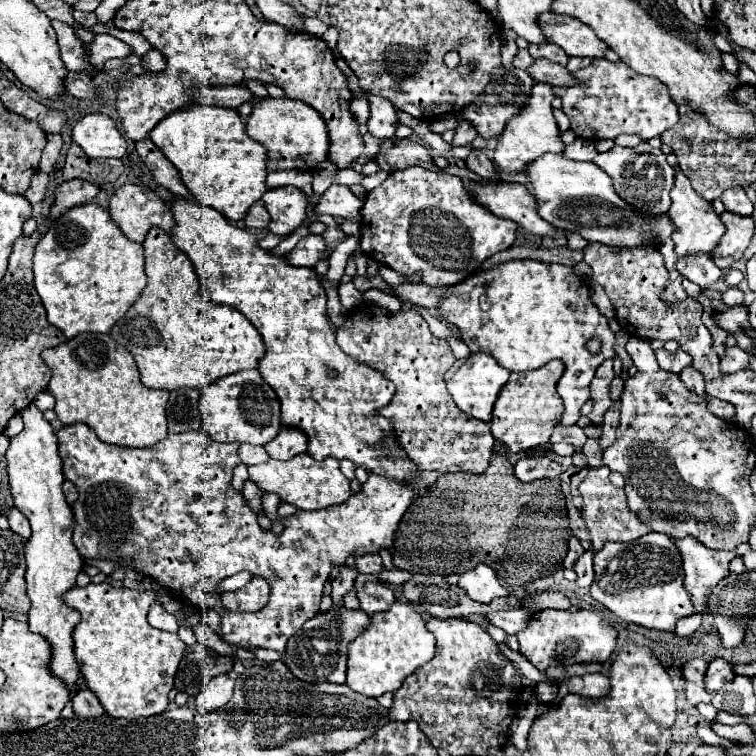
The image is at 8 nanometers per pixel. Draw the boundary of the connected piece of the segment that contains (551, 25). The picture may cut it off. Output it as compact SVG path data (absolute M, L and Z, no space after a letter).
M545 12L539 16L537 22L543 30L543 36L549 42L561 46L569 56L601 58L607 50L605 42L601 42L597 34L593 34L593 30L589 30L583 22L577 22L575 18Z

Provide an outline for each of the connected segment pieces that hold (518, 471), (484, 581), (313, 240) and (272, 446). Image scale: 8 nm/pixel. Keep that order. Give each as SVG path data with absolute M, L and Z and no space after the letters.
M523 458L515 464L515 476L521 482L533 482L539 478L559 478L563 468L551 458Z
M479 564L477 568L459 576L459 586L467 592L467 596L475 602L489 604L493 598L509 596L509 592L497 582L493 568Z
M305 236L303 240L299 240L299 244L285 256L285 260L291 266L315 266L319 262L319 258L325 252L325 240L321 236Z
M281 428L281 432L275 436L275 440L265 446L265 450L275 460L291 460L293 456L305 452L305 434Z

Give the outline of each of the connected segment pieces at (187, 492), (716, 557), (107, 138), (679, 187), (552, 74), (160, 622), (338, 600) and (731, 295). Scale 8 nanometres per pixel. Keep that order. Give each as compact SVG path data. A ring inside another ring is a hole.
M85 424L63 426L57 432L57 438L63 474L79 490L79 498L71 506L75 518L73 544L79 554L87 560L131 560L131 568L135 572L163 584L173 598L183 598L185 604L191 604L197 610L215 610L221 616L217 632L221 640L243 650L271 648L283 652L289 634L299 630L309 618L313 618L313 614L317 614L331 566L345 564L349 556L377 554L383 548L391 548L397 524L413 498L409 486L371 474L361 492L353 494L341 506L315 512L297 510L292 516L282 518L280 522L287 528L281 536L275 536L259 526L257 516L247 506L245 498L231 486L233 468L241 462L237 456L237 442L213 442L205 430L191 430L169 434L149 448L123 448L101 442ZM239 570L261 576L271 584L269 604L253 614L229 612L221 602L221 592L217 592L219 582Z
M683 538L675 542L683 558L683 586L689 592L695 612L707 612L707 598L719 580L729 576L729 562L735 556L749 552L748 543L741 544L735 550L709 550L701 546L695 538Z
M87 114L73 128L73 140L89 158L123 158L127 142L105 114Z
M681 170L675 174L671 200L673 200L673 206L671 206L667 216L673 222L673 226L677 228L671 238L675 242L675 252L679 254L679 258L683 258L687 254L693 254L693 252L709 252L709 250L713 250L713 246L717 246L717 242L721 240L721 234L725 232L725 228L721 226L721 218L715 214L711 202L701 198L691 188L689 178Z
M537 58L529 68L527 68L529 76L535 80L535 82L547 82L547 84L553 84L553 86L573 86L573 76L571 72L561 66L561 64L555 64L555 62L549 62L545 58Z
M157 602L151 606L147 620L149 620L149 624L151 624L153 628L157 628L157 630L165 630L165 632L171 632L171 634L177 634L177 630L179 630L179 624L177 624L175 616L173 616L173 614L167 614L167 612L163 610L163 606L157 604Z
M341 566L341 568L339 568L337 580L331 584L331 586L333 586L331 598L333 598L333 606L335 606L335 608L343 606L343 596L353 588L353 578L355 578L355 576L357 576L357 570L347 568L347 566Z
M727 288L721 294L721 302L725 306L741 306L743 304L743 292L739 288Z

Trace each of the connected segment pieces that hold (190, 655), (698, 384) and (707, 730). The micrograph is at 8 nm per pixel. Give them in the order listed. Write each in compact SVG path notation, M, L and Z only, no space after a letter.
M201 644L187 646L187 656L181 660L175 674L175 690L185 692L187 696L197 696L213 676L231 672L233 662L233 658L213 654Z
M685 366L685 368L679 372L679 378L681 378L681 382L683 382L683 384L685 384L689 390L693 390L695 394L705 396L703 376L701 376L697 370L693 370L693 366Z
M701 720L697 723L696 730L698 736L707 745L719 746L724 749L729 749L735 745L738 745L736 742L718 736L711 729L711 724L705 720Z

